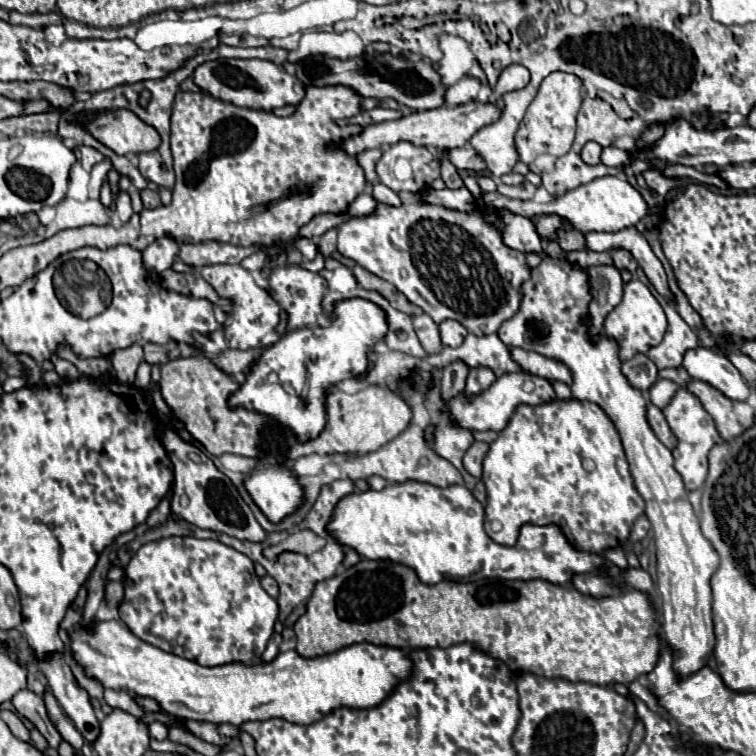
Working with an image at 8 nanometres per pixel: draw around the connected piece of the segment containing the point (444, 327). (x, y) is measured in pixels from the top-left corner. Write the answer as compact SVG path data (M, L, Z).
M444 320L440 324L440 336L442 336L442 344L444 346L458 348L464 342L466 334L468 334L468 330L460 322L456 322L456 320Z

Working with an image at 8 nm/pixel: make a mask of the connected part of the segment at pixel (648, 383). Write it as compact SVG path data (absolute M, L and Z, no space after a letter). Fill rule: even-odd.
M636 354L632 360L626 360L622 364L622 372L634 388L640 388L642 394L648 394L658 382L658 368L644 354Z

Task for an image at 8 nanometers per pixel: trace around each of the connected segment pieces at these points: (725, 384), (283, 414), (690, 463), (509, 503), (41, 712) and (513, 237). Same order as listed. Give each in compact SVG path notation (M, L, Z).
M694 348L688 350L684 356L682 366L688 370L688 374L694 380L702 380L716 390L720 390L730 400L746 402L750 396L750 388L736 370L736 366L726 358L720 356L722 352L710 350L710 348Z
M352 298L336 304L336 318L330 328L302 328L302 330L292 330L288 332L280 342L272 344L270 348L262 350L262 354L256 358L256 362L250 366L246 372L244 384L236 392L230 394L228 406L230 408L246 408L258 414L264 414L278 424L282 424L288 434L292 434L298 442L308 442L320 436L326 424L326 398L328 392L334 390L336 382L348 380L348 378L358 378L360 374L366 372L368 368L368 348L374 346L378 340L384 338L388 330L386 316L384 312L362 298Z
M678 388L678 392L670 400L670 404L664 408L664 416L678 440L678 444L672 450L674 468L682 474L682 478L686 482L686 490L698 490L704 484L706 474L708 474L708 452L716 444L722 444L724 440L722 440L712 416L704 410L702 402L686 388Z
M576 398L516 408L508 426L498 432L498 438L490 444L480 480L486 486L484 530L494 542L504 546L516 544L516 536L520 536L524 524L556 524L576 550L602 554L626 542L632 524L644 514L644 500L640 500L640 494L632 488L628 460L612 420L600 406Z
M24 688L24 690L18 690L12 696L12 704L14 704L14 708L18 710L20 716L28 718L40 730L40 734L48 740L48 746L58 748L62 744L60 732L56 730L52 720L48 720L48 712L44 708L44 698L42 696Z
M502 208L496 214L494 212L484 214L484 218L488 222L496 222L496 220L504 222L504 244L506 246L520 250L520 252L542 252L540 236L536 234L534 224L526 216L518 216Z

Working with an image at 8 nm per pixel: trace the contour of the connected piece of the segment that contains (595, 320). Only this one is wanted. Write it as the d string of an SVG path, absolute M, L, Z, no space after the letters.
M588 266L584 268L588 272L590 278L590 288L592 288L592 300L590 300L590 326L588 326L588 336L590 340L596 344L598 342L598 334L602 330L602 322L606 318L606 314L620 304L622 300L622 278L620 272L614 266Z

